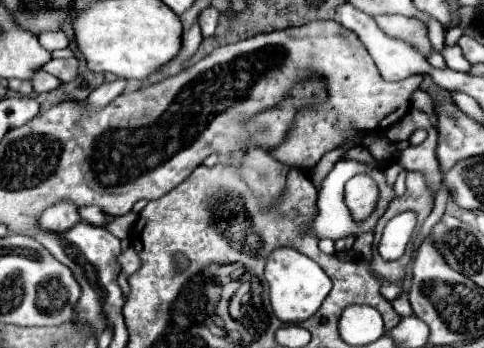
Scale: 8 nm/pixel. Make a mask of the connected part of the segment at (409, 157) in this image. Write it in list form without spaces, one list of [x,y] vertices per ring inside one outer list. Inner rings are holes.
[[[432,125],[426,127],[428,129],[428,137],[424,143],[420,145],[410,145],[410,153],[402,153],[400,155],[400,163],[410,171],[422,171],[426,175],[426,181],[430,185],[430,189],[436,193],[440,189],[440,167],[438,167],[438,159],[436,159],[436,141],[438,141],[438,133],[434,131]]]

